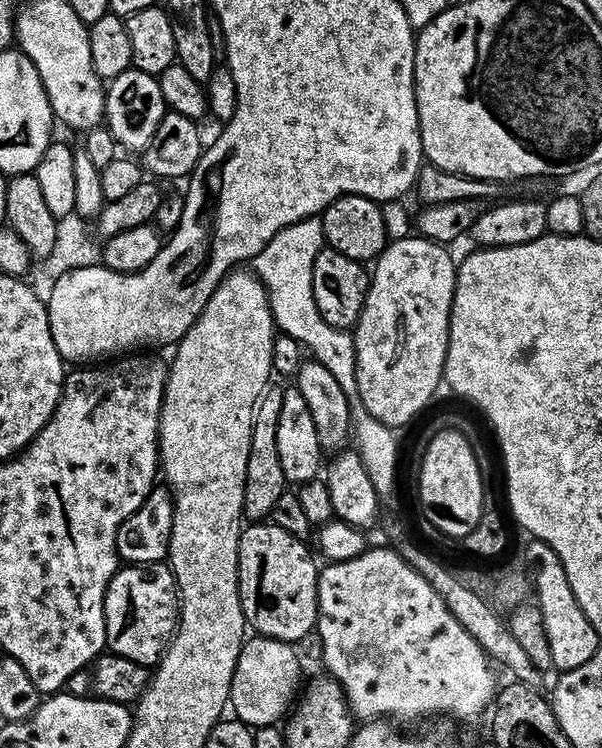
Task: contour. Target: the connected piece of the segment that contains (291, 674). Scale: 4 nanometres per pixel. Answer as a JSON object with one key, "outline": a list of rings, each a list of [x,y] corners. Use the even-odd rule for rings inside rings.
{"outline":[[[252,638],[245,643],[240,650],[240,657],[234,670],[232,679],[232,695],[230,697],[230,708],[235,719],[241,724],[247,724],[253,730],[268,728],[271,724],[276,724],[289,715],[290,709],[297,703],[298,693],[301,691],[300,684],[300,660],[296,657],[297,649],[293,645],[281,640],[266,640],[263,638]]]}

